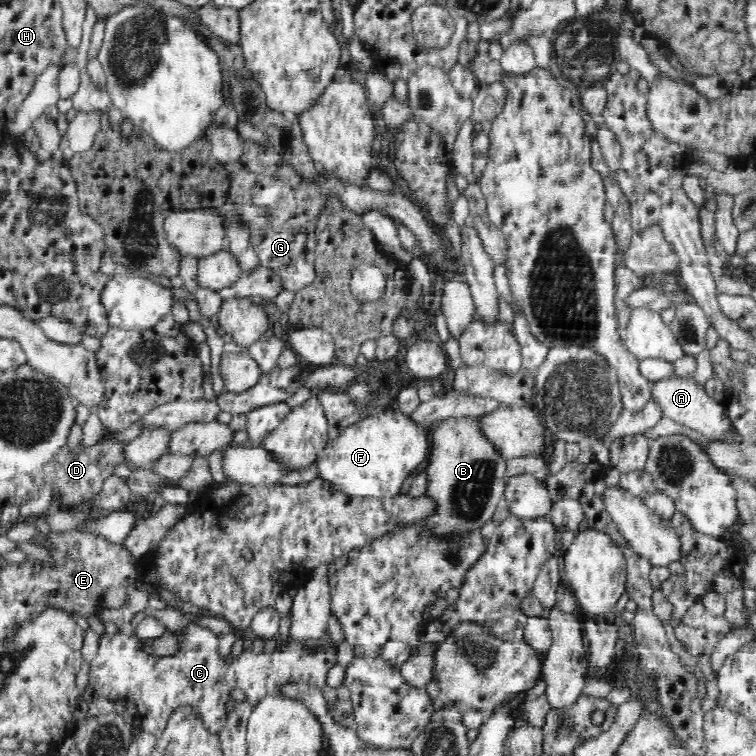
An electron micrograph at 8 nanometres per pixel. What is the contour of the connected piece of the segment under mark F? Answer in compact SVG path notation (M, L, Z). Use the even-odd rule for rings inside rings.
M400 409L386 410L381 413L363 416L358 422L347 426L336 439L328 441L316 454L316 470L320 479L330 483L330 491L344 493L351 497L377 498L393 497L399 494L404 480L428 458L430 442L427 428L416 425L410 416L400 413Z

